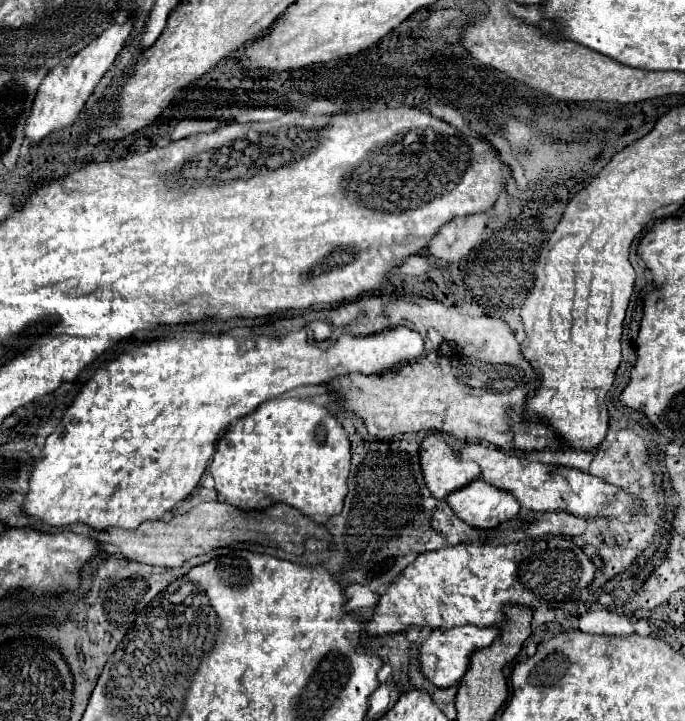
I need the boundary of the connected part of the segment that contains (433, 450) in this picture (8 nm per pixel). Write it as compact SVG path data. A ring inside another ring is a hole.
M439 432L427 434L421 442L421 470L423 470L425 482L435 498L447 498L447 494L451 494L453 490L459 490L481 476L481 468L475 462L461 462L459 454L453 452L447 446L447 442L443 442Z

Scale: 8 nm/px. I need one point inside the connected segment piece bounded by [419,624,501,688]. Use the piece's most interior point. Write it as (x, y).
(445, 655)

